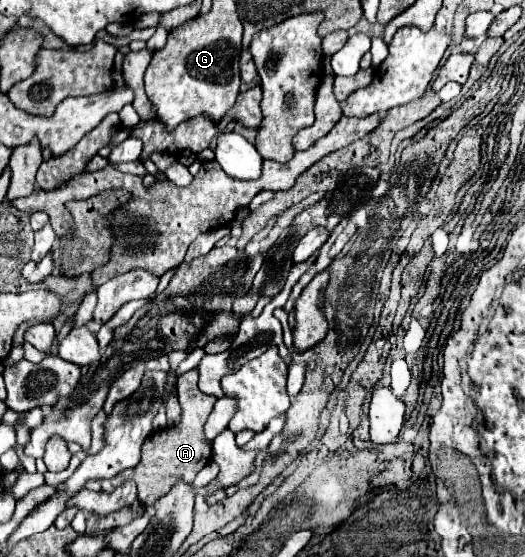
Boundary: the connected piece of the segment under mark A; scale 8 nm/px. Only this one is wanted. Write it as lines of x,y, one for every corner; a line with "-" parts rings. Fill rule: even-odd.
192,369
178,377
178,401
182,407
180,423
154,431
142,445
142,461
134,469
126,469
112,479
102,479
102,491
112,491
126,479
132,479
138,485
138,503
142,507
150,507
160,497
164,497
178,479
184,479
186,483
194,481
198,471
212,459
212,441
204,437
204,423
214,409
216,397
202,395
202,391
198,389
198,371

